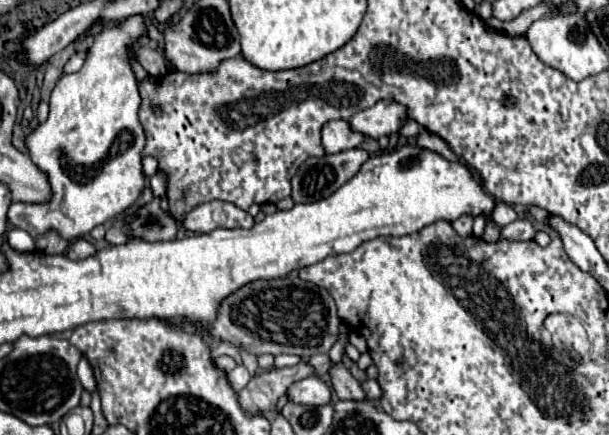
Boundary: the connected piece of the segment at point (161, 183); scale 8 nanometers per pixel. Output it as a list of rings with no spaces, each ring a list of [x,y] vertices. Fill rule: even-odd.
[[[161,171],[155,173],[155,175],[151,177],[151,189],[153,189],[155,197],[165,195],[165,191],[167,191],[167,175],[163,175]]]

